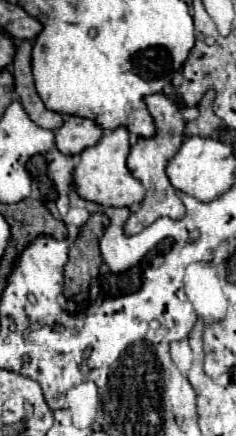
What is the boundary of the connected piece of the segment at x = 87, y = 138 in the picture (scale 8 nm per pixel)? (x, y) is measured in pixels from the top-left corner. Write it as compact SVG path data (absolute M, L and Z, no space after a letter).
M66 116L64 124L58 130L54 130L54 134L56 134L56 148L66 156L74 156L94 146L102 136L102 128L92 120Z

